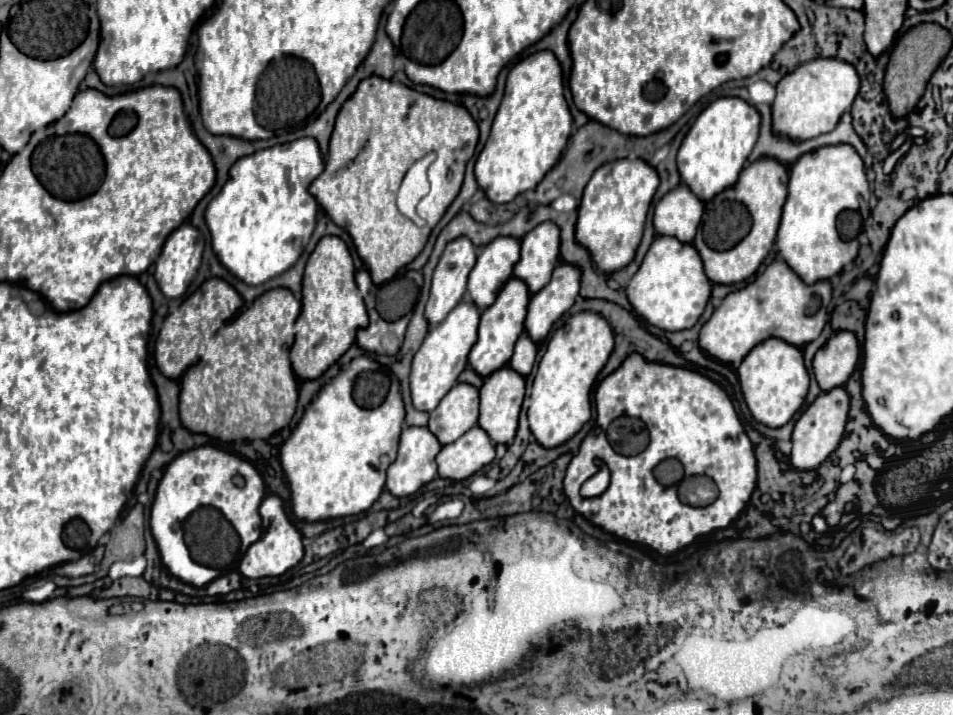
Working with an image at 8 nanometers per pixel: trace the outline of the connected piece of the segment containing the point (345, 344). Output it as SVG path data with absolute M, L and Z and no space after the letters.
M337 236L321 238L303 274L301 314L295 324L295 344L291 348L293 372L301 380L319 378L349 350L357 330L365 328L367 322L367 310L355 284L355 268L345 242Z

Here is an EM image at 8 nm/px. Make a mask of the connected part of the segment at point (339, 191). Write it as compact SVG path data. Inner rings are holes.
M371 76L345 102L335 122L325 170L311 182L309 192L327 216L349 232L377 286L413 262L433 230L433 226L415 226L397 210L395 198L405 172L415 160L435 152L435 172L445 172L445 190L451 190L453 202L461 190L467 158L471 160L477 140L479 128L463 106L435 100L393 80ZM409 126L421 128L409 130Z

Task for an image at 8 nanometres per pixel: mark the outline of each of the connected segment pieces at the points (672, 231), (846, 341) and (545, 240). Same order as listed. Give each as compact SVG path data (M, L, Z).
M685 186L673 188L655 206L653 226L659 236L673 236L691 244L703 216L703 202Z
M853 332L833 334L813 358L817 384L823 392L835 386L845 386L859 360L859 344Z
M543 222L523 236L521 244L521 260L515 264L513 276L523 278L527 290L535 294L551 280L559 264L559 228L553 222Z

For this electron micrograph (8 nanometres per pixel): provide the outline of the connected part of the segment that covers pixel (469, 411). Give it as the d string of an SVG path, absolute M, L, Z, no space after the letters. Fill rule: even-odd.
M455 384L431 412L429 430L445 446L477 424L479 390L469 384Z

